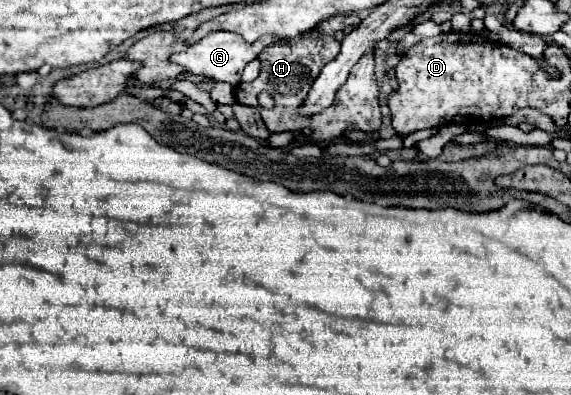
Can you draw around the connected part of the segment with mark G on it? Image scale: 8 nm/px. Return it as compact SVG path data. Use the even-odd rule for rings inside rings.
M223 30L221 32L209 32L203 40L191 44L185 52L173 54L171 56L171 62L183 66L187 74L205 76L205 78L213 78L213 80L221 80L221 82L229 82L229 84L237 86L239 84L239 78L243 74L243 68L251 60L255 60L261 54L261 50L265 46L269 46L273 40L275 40L273 36L263 36L257 42L249 44L243 38L239 38L237 34L231 34L231 32L223 32Z

